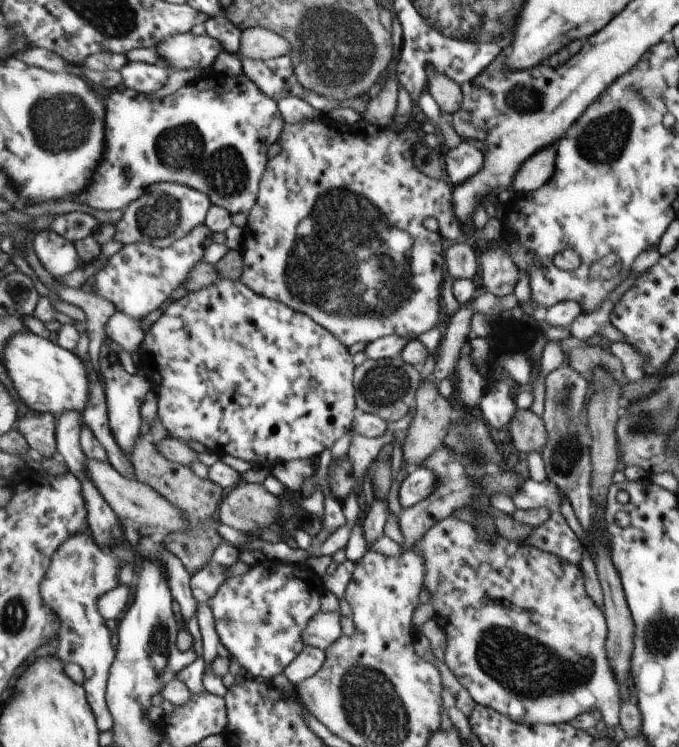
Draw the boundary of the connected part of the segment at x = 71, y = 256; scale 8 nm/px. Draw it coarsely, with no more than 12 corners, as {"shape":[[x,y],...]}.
{"shape":[[54,229],[40,230],[33,248],[54,276],[78,267],[74,243]]}

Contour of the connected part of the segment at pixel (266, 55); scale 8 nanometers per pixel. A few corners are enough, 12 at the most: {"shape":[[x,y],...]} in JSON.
{"shape":[[266,27],[241,31],[236,55],[268,60],[288,55],[291,46]]}

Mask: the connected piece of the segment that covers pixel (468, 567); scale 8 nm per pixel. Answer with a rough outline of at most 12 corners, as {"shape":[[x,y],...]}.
{"shape":[[455,515],[412,548],[445,663],[515,723],[621,692],[581,568]]}

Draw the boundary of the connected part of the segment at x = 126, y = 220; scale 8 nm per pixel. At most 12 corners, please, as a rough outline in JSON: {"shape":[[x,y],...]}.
{"shape":[[155,184],[124,208],[115,240],[168,248],[204,224],[208,196]]}

